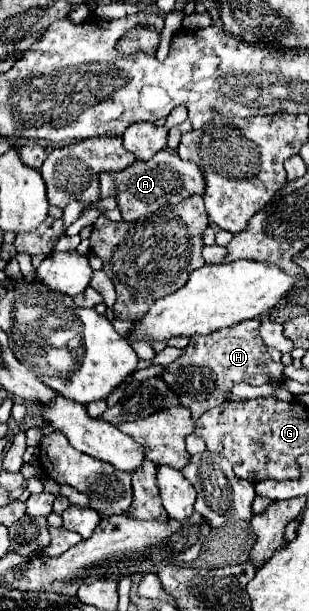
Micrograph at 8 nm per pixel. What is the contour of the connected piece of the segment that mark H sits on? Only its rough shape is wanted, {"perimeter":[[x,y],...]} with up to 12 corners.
{"perimeter":[[248,319],[194,335],[160,379],[194,421],[234,383],[286,381]]}

